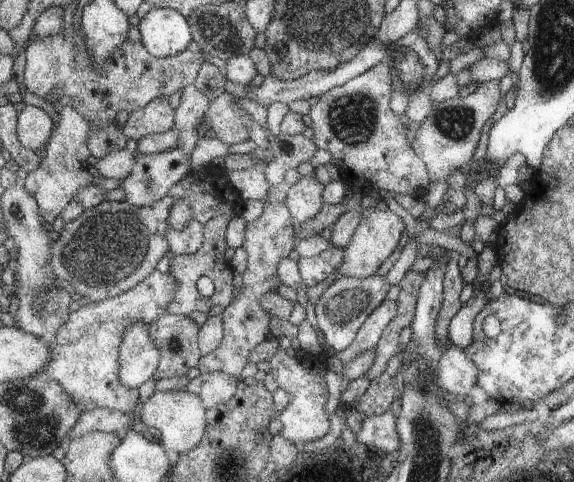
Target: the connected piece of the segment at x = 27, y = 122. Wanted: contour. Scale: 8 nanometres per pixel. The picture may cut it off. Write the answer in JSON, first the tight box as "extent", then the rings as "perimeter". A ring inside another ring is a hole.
{"extent":[17,105,54,152],"perimeter":[[[26,105],[26,108],[18,114],[17,135],[25,149],[42,152],[54,134],[53,128],[54,122],[40,107]]]}

